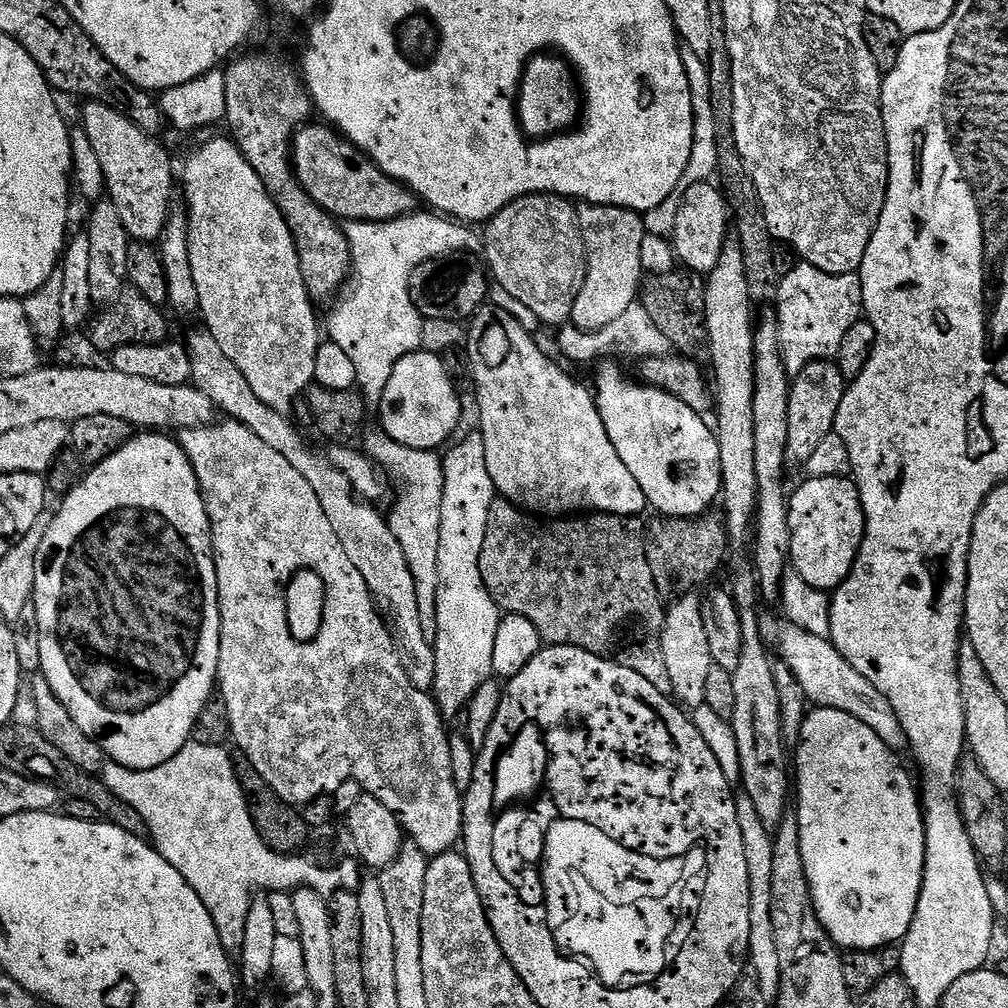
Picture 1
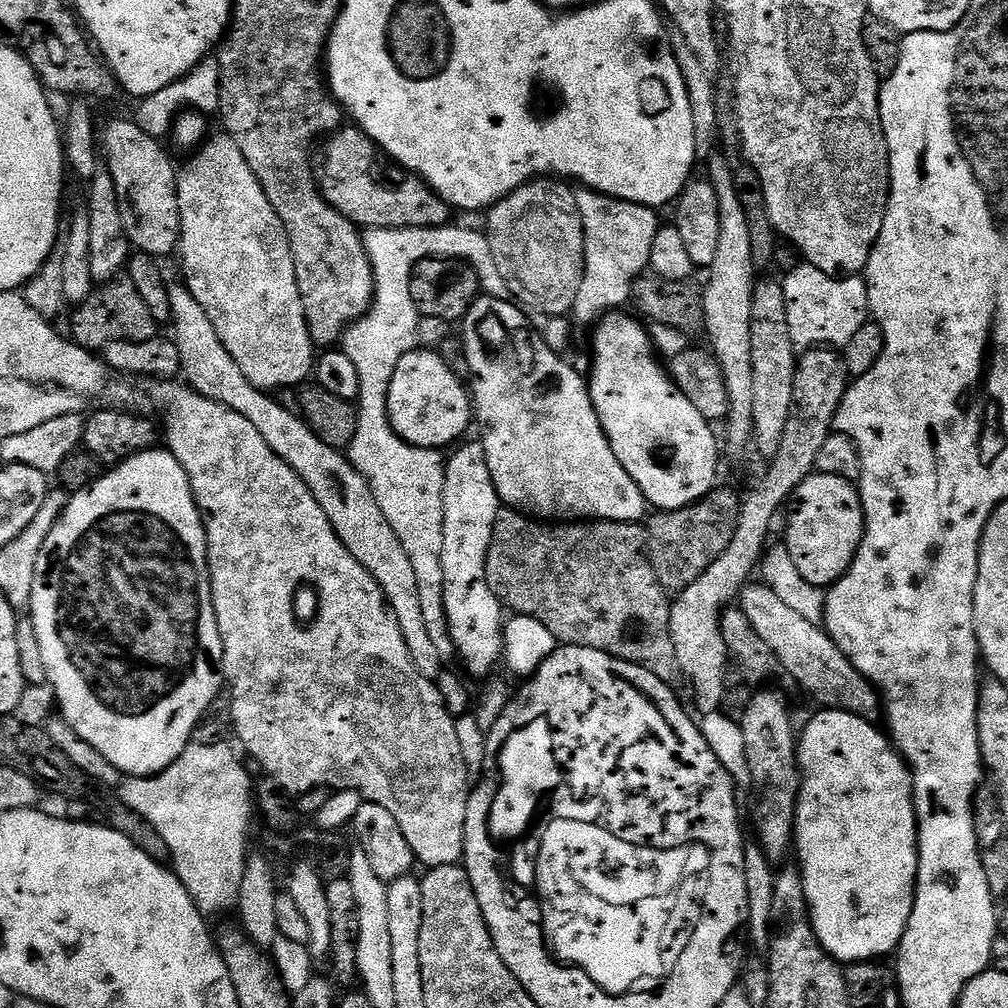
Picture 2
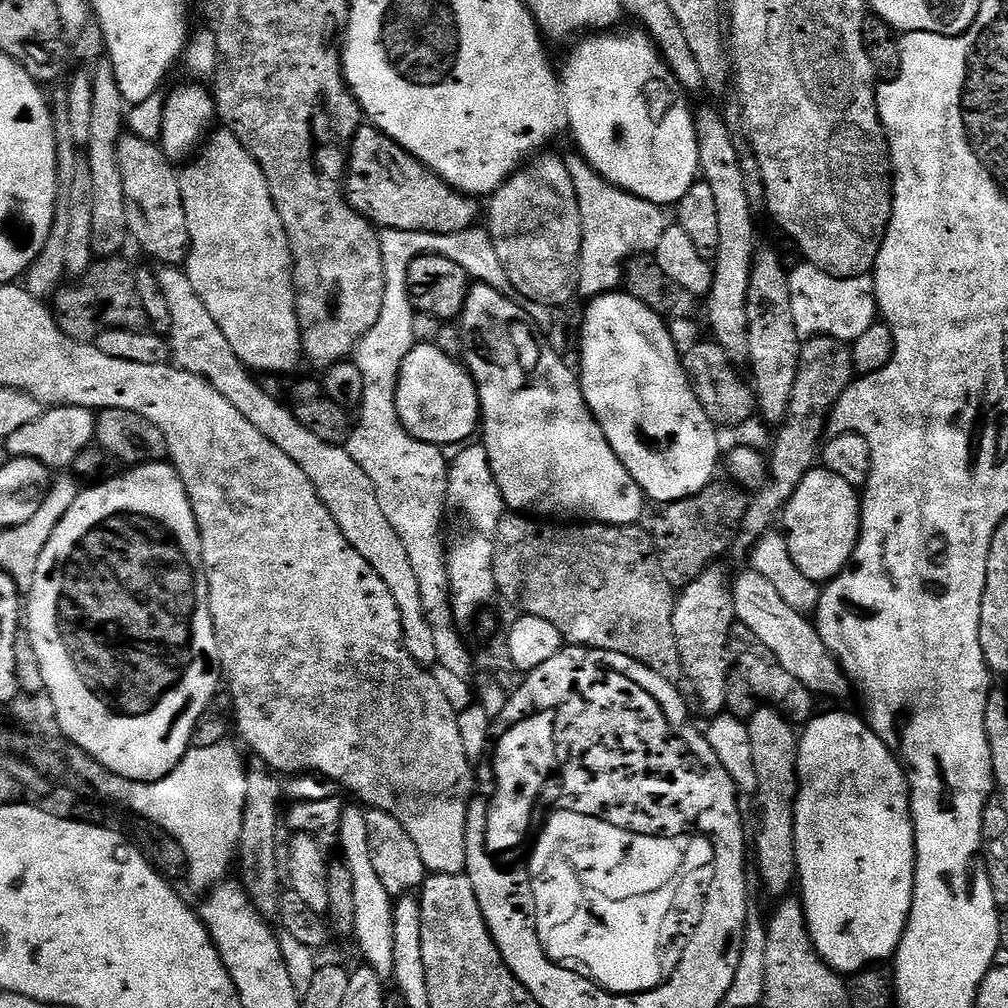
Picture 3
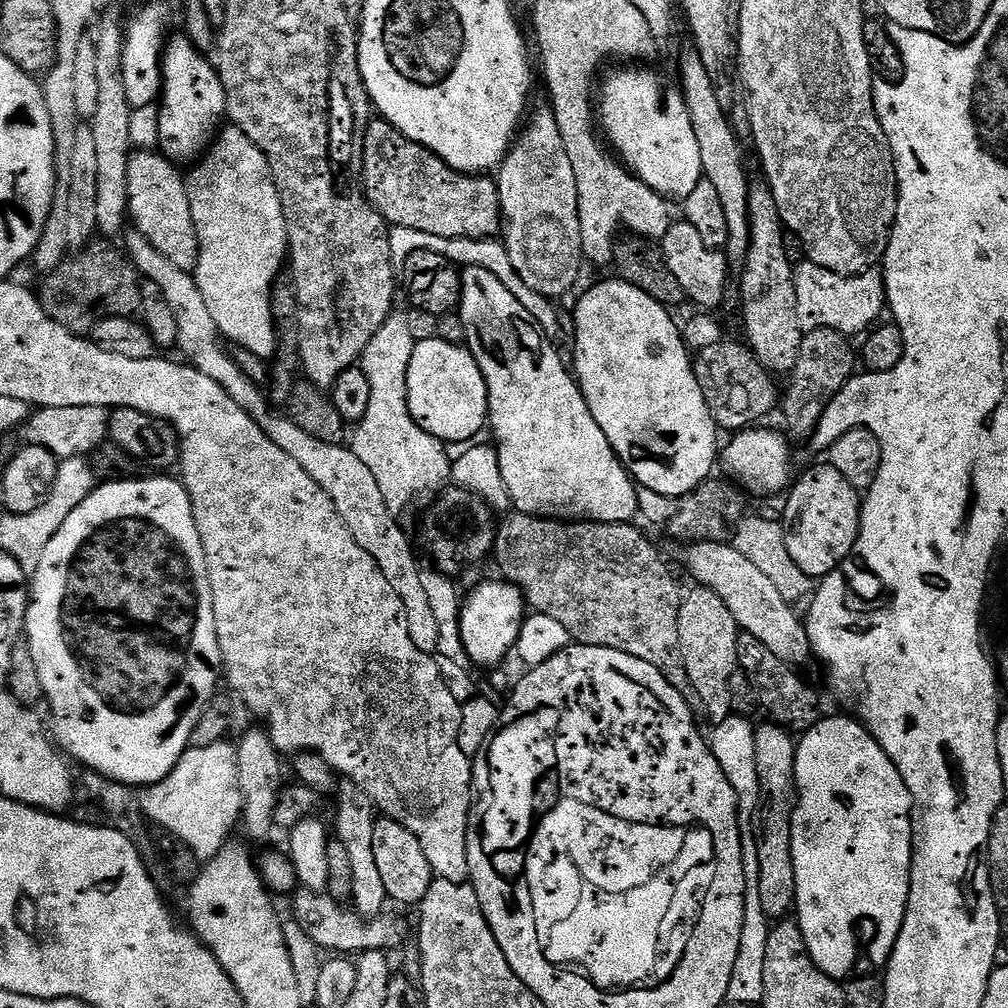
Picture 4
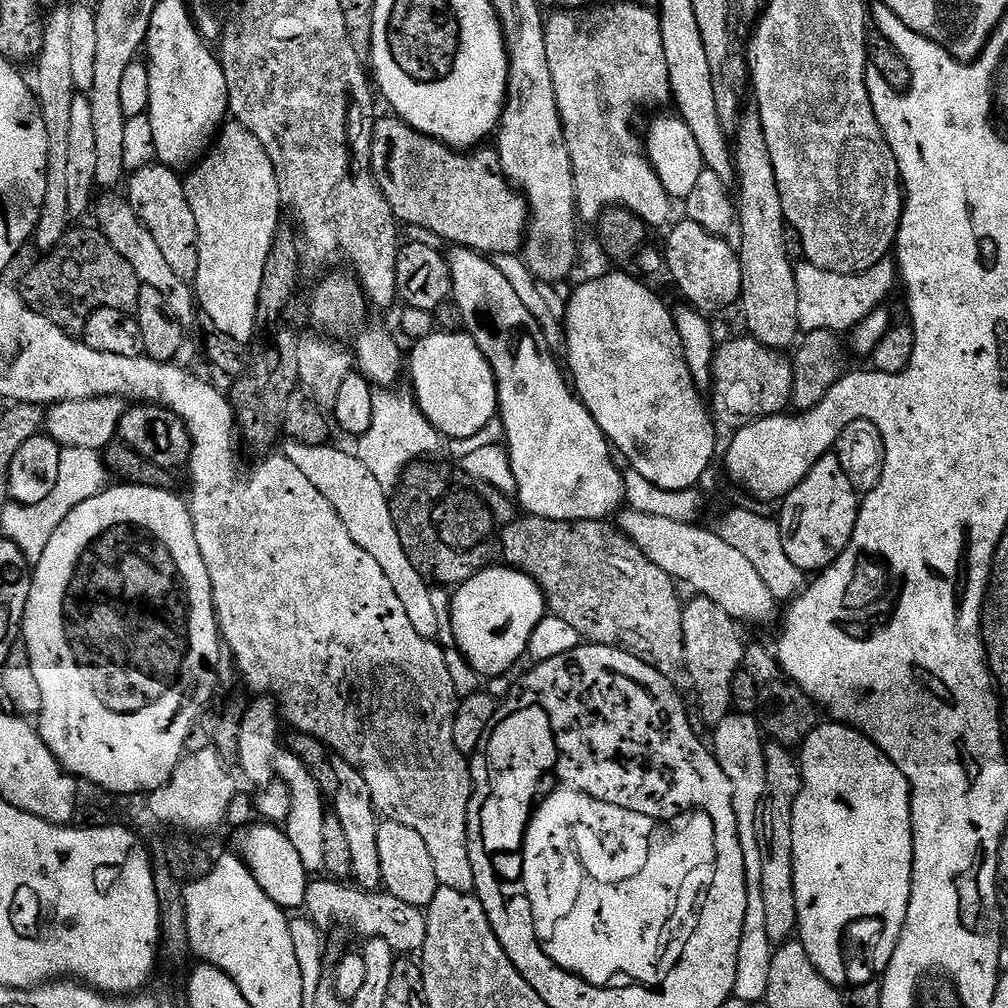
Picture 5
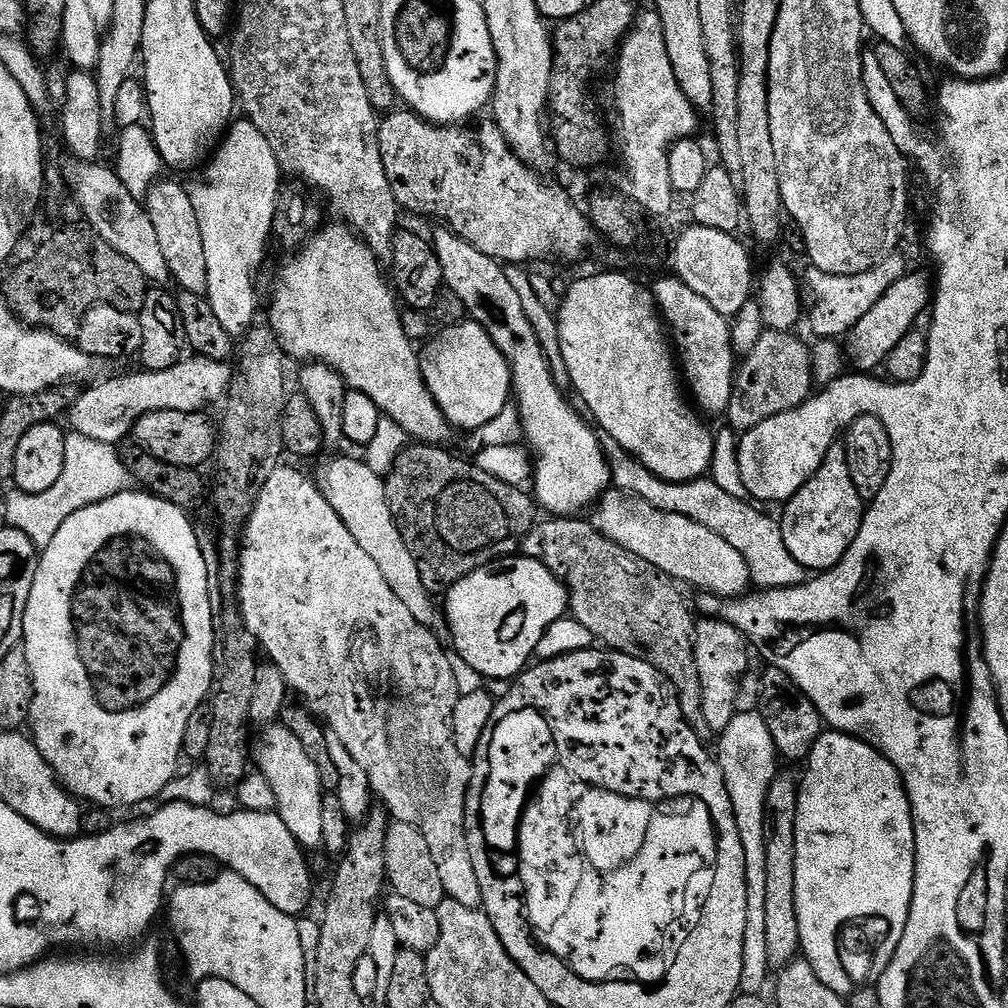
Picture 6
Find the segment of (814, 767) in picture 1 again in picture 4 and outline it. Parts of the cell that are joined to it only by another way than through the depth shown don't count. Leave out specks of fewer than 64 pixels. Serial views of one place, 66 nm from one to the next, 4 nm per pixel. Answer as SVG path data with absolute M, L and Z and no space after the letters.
M839 714L840 716L832 716L827 718L821 718L816 721L814 727L809 728L807 732L803 733L799 737L796 745L796 809L792 811L792 857L794 858L794 878L796 879L796 903L794 905L794 916L798 921L802 934L804 935L804 941L808 947L808 953L813 962L818 966L818 970L822 970L827 976L834 981L840 982L845 978L853 975L852 967L856 964L856 959L860 956L860 940L856 937L856 927L865 920L868 924L873 924L876 927L876 937L869 942L868 948L872 951L872 960L876 964L883 965L889 958L892 957L892 951L896 945L896 939L898 934L902 930L902 922L904 921L904 915L908 909L908 895L910 894L910 874L912 873L912 795L910 790L906 786L906 782L902 778L902 774L894 766L894 762L890 762L890 758L886 754L886 750L882 750L882 746L878 746L878 742L868 733L863 724L859 720L853 718L848 714Z

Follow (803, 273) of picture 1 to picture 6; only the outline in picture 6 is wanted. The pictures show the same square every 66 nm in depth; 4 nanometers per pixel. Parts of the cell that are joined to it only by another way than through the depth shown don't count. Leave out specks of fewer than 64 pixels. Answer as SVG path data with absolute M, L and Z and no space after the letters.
M893 254L883 260L877 268L869 272L863 272L857 276L835 276L826 274L822 270L809 267L808 284L806 280L806 292L812 295L812 313L807 313L806 320L812 323L812 328L820 338L844 338L848 331L855 326L864 315L878 303L878 298L898 282L898 278L904 275L906 265L900 254Z

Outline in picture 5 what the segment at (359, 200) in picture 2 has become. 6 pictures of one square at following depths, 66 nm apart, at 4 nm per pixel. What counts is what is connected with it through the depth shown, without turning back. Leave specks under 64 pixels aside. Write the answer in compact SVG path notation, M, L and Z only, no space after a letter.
M387 115L372 126L372 176L397 221L408 228L430 230L445 245L469 248L489 258L519 253L530 213L524 197L504 176L495 147L461 154L414 130L399 116Z

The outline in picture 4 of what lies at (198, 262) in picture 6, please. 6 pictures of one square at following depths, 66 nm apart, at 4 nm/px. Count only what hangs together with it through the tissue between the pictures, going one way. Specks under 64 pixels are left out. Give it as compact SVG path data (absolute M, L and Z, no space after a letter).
M136 150L128 158L128 219L131 227L154 246L170 266L195 273L200 243L190 218L188 186L175 163L156 150Z

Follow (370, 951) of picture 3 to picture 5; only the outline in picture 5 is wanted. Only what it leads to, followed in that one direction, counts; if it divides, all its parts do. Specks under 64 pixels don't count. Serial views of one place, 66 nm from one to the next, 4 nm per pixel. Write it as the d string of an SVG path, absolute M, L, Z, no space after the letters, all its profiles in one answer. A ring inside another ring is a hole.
M336 758L333 759L334 774L338 774L338 790L330 797L330 808L342 822L342 831L350 845L350 851L354 866L352 867L351 879L363 891L371 894L382 885L382 862L378 862L378 830L382 820L378 815L370 786L366 786L366 778L350 762ZM357 880L357 881L356 881Z

